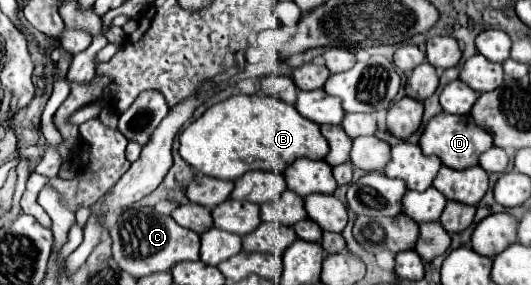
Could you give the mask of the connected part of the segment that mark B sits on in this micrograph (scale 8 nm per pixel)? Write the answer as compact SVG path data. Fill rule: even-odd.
M236 94L222 102L210 106L198 120L186 126L180 134L180 156L202 174L222 180L236 180L248 170L274 170L284 172L296 158L312 158L322 160L328 154L328 142L320 134L320 126L300 116L292 104L286 104L278 98L266 94Z

